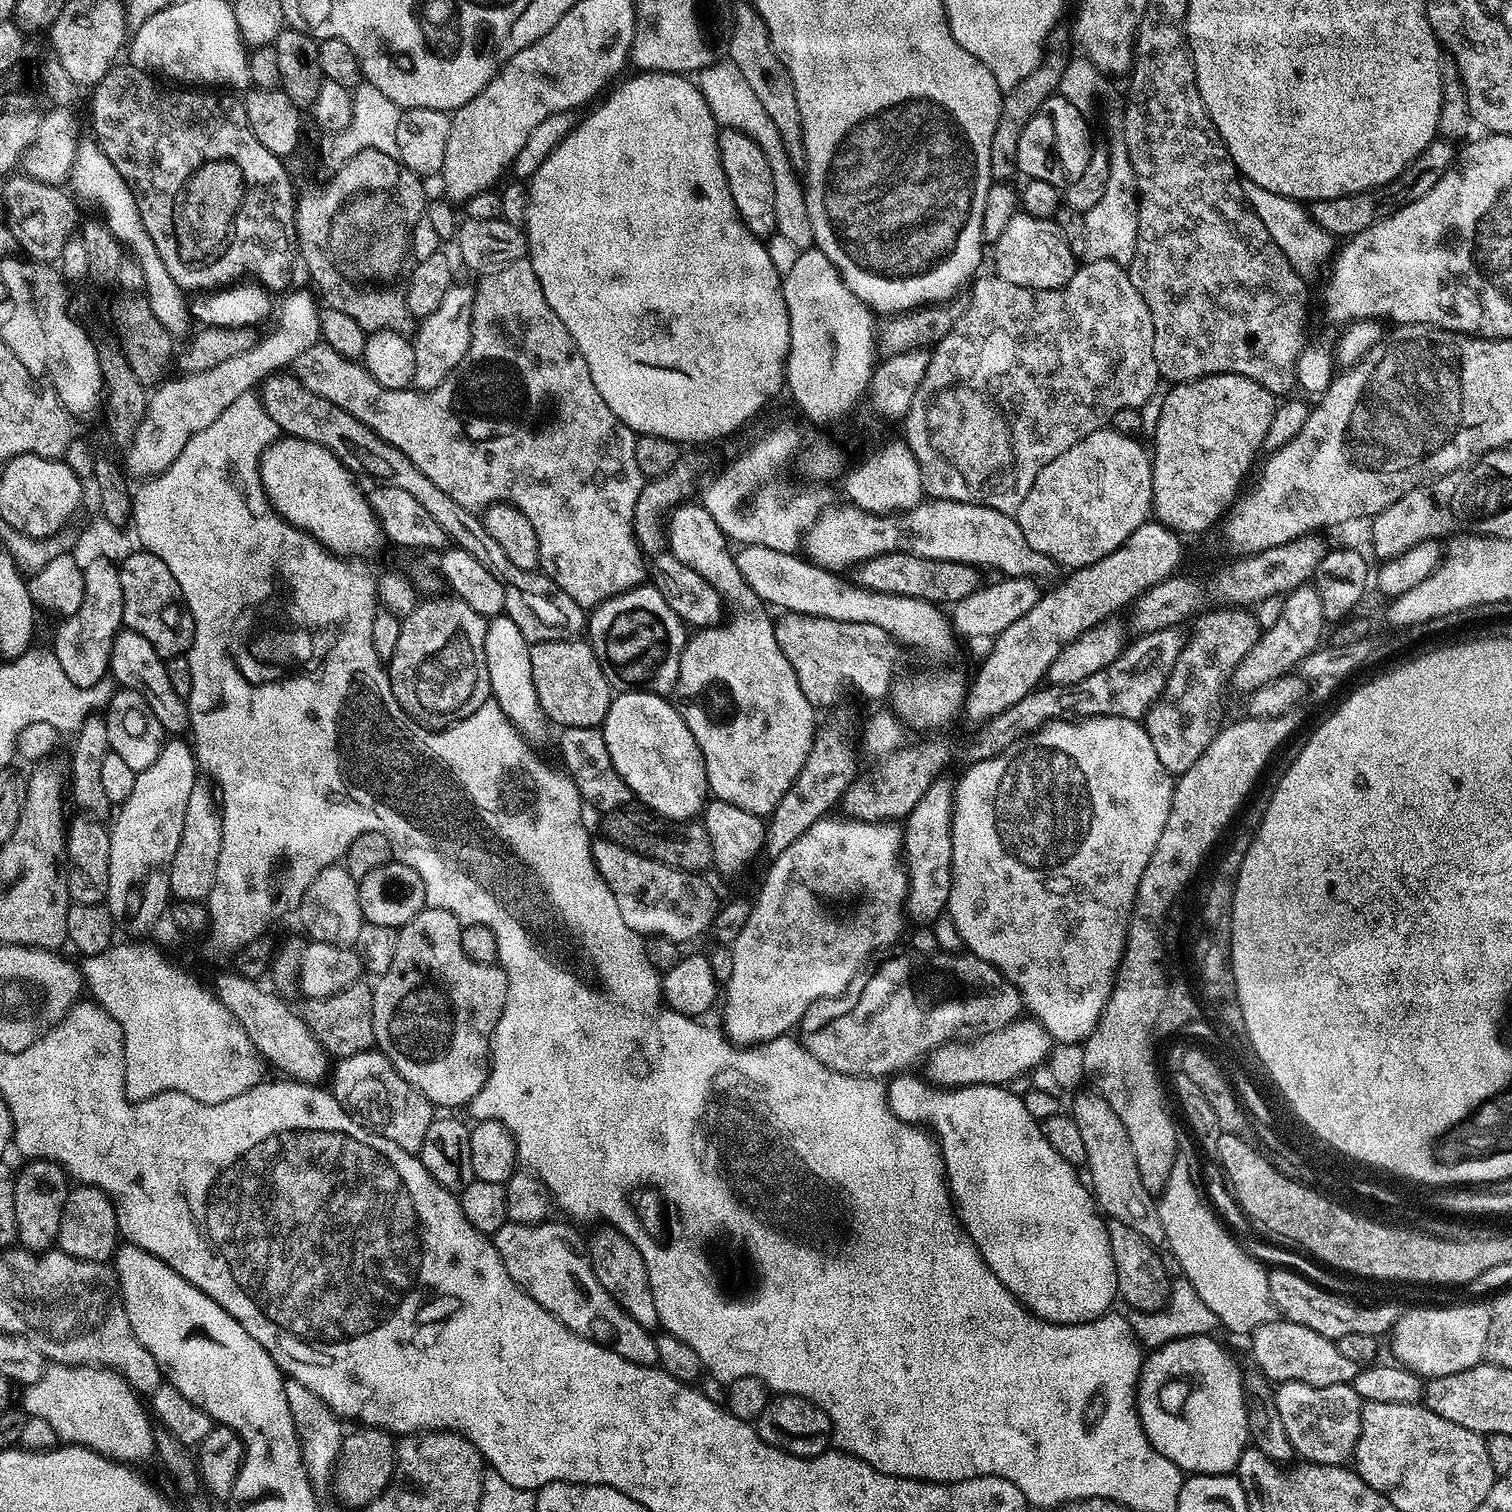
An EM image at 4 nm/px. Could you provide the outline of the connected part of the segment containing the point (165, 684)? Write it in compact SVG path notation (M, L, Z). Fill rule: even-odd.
M120 630L113 639L112 652L109 655L110 676L117 680L120 688L133 688L138 694L146 698L150 710L154 710L154 718L162 722L165 733L184 734L189 731L188 702L183 696L179 696L170 686L170 674L165 657L157 654L154 646L142 638L142 634Z

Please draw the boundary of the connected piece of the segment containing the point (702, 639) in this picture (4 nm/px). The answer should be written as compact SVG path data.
M689 502L673 509L670 514L670 519L666 524L666 531L668 533L667 551L672 552L674 558L678 558L678 562L686 562L686 566L690 566L690 570L702 574L702 578L706 578L706 582L710 582L710 586L714 586L714 590L718 590L723 607L727 611L728 608L732 611L732 617L729 620L727 617L723 622L713 624L710 628L693 631L687 637L684 653L680 659L680 669L678 670L678 678L676 679L674 689L674 697L676 696L676 700L674 699L674 707L676 713L684 719L686 726L690 730L690 734L694 734L694 742L698 742L698 750L702 750L709 793L715 799L725 800L734 806L742 806L742 810L750 810L750 814L767 818L772 815L772 811L776 809L778 802L782 802L786 790L790 790L790 786L798 778L798 774L810 754L812 739L818 731L818 723L816 724L816 716L818 716L817 709L812 708L810 702L806 702L806 694L802 694L802 686L798 686L798 678L794 674L794 666L790 666L790 662L786 662L786 654L782 654L782 650L778 650L776 625L773 617L771 615L768 617L769 609L766 607L764 601L758 598L758 594L754 594L754 590L746 582L746 578L742 578L742 570L738 570L735 555L731 551L728 553L728 547L730 547L728 537L725 536L724 531L718 526L718 522L714 522L714 518L710 518L710 514L704 509L703 503Z

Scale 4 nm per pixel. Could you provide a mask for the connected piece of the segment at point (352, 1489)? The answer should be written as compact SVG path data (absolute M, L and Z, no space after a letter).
M356 1426L353 1432L349 1431L340 1444L340 1453L336 1458L336 1464L332 1467L332 1478L330 1481L330 1492L337 1505L345 1504L348 1508L363 1510L367 1504L374 1502L386 1490L386 1486L392 1481L392 1471L396 1465L396 1444L393 1433L386 1432L382 1428L370 1428L367 1426Z

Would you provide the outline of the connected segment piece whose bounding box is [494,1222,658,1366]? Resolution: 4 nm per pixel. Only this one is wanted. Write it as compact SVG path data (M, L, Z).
M507 1222L495 1232L494 1243L510 1278L514 1278L519 1288L526 1294L530 1294L530 1298L534 1298L538 1306L554 1314L554 1318L558 1318L570 1330L574 1330L580 1336L585 1336L587 1340L595 1340L596 1343L611 1348L612 1351L622 1354L622 1358L630 1362L655 1365L658 1361L656 1336L649 1329L638 1326L638 1322L634 1322L634 1318L630 1318L630 1314L626 1314L626 1310L622 1310L622 1306L614 1302L614 1298L605 1290L602 1282L598 1282L592 1269L592 1263L588 1261L586 1244L582 1236L580 1240L579 1234L568 1224L552 1223L514 1224Z

